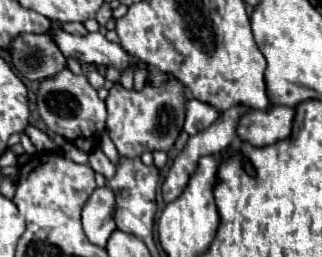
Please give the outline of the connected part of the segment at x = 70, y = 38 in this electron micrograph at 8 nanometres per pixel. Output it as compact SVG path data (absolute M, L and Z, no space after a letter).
M52 23L46 35L50 35L56 41L64 57L74 57L80 63L104 65L104 67L112 65L120 71L136 63L118 43L108 41L100 31L80 37L80 35L70 35L58 23Z

